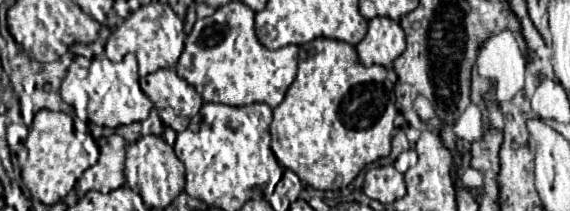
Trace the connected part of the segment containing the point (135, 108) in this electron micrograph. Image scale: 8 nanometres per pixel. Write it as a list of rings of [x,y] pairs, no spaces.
[[[133,53],[126,54],[124,60],[118,64],[110,62],[108,58],[88,59],[76,56],[61,84],[60,96],[64,98],[64,102],[74,106],[76,116],[82,122],[89,120],[106,128],[118,128],[122,124],[142,122],[148,118],[152,110],[152,102],[140,90],[138,62]]]

